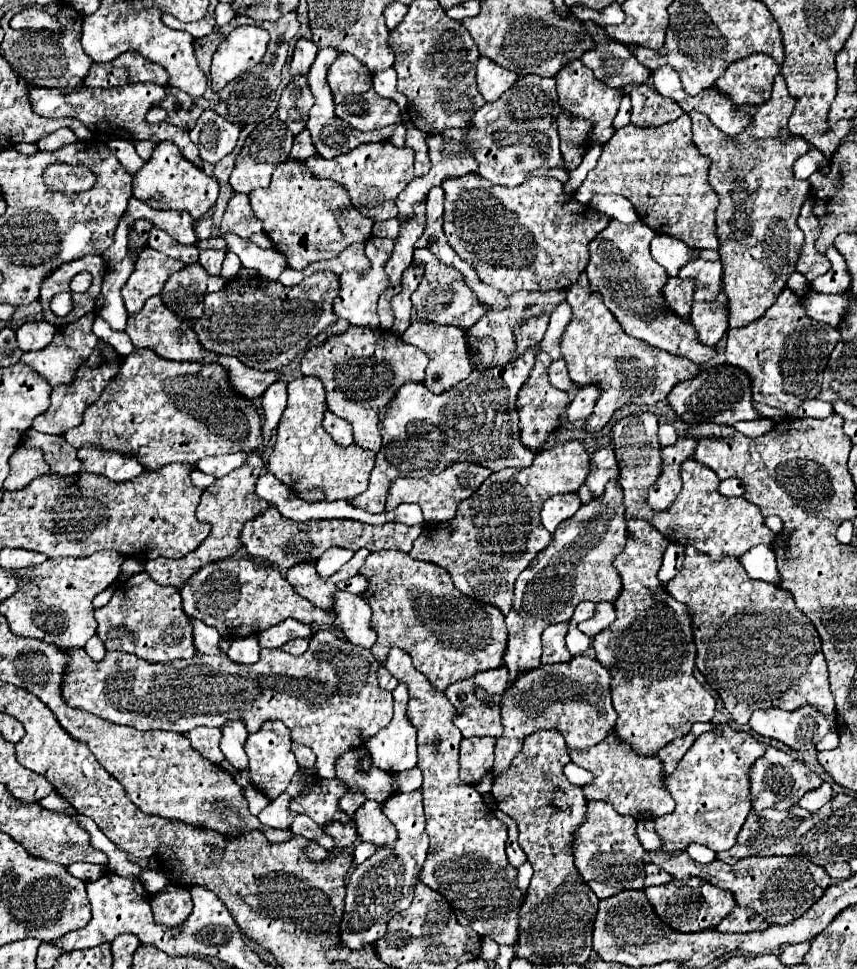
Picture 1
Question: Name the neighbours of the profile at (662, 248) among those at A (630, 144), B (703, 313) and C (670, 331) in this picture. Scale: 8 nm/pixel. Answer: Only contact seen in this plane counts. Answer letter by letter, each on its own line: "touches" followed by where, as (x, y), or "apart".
A: touches (680, 240)
B: apart
C: touches (654, 258)

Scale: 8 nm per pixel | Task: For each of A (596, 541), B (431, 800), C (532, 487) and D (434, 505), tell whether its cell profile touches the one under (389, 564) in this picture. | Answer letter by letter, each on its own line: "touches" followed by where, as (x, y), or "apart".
A: touches (507, 639)
B: touches (414, 667)
C: touches (454, 584)
D: apart

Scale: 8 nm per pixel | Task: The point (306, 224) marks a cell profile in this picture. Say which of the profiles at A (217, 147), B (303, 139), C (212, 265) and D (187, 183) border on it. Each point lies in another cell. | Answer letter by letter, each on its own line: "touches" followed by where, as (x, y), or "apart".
A: apart
B: touches (296, 159)
C: apart
D: apart

